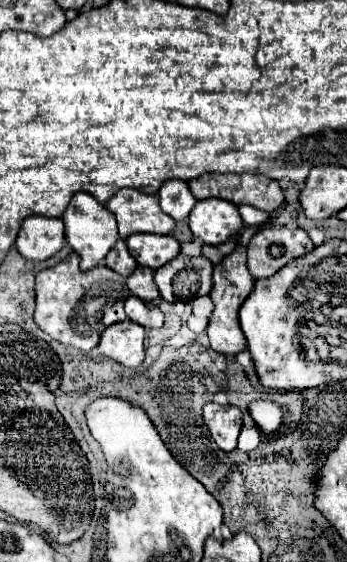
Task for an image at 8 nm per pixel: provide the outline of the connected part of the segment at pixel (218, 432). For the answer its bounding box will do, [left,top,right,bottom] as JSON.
[204,403,242,451]

